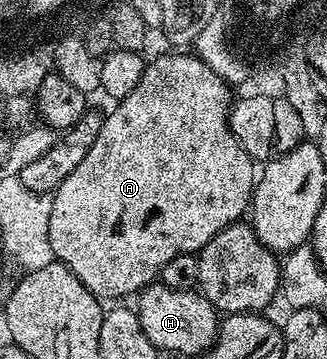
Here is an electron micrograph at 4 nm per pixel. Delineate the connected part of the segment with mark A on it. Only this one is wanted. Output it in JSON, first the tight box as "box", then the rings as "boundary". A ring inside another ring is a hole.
{"box":[48,52,257,300],"boundary":[[[170,52],[144,65],[143,75],[141,81],[137,83],[137,88],[133,88],[129,96],[118,99],[112,105],[115,107],[112,108],[111,115],[108,113],[104,117],[101,132],[97,132],[97,140],[93,140],[93,148],[85,152],[85,160],[81,160],[81,164],[77,164],[77,168],[73,168],[73,172],[69,172],[69,176],[65,176],[63,183],[53,192],[48,236],[54,261],[69,267],[77,276],[77,280],[81,280],[81,284],[85,284],[85,288],[89,288],[89,292],[93,292],[100,300],[108,300],[107,298],[123,300],[126,294],[138,295],[146,286],[150,286],[158,279],[161,268],[165,268],[165,264],[169,264],[173,256],[195,254],[202,250],[205,244],[209,244],[209,240],[213,240],[217,232],[240,221],[248,213],[251,196],[255,193],[257,163],[247,155],[245,148],[241,148],[237,136],[233,136],[231,131],[229,115],[233,105],[232,87],[200,57],[194,53],[191,53],[192,55],[183,53],[187,52]]]}

